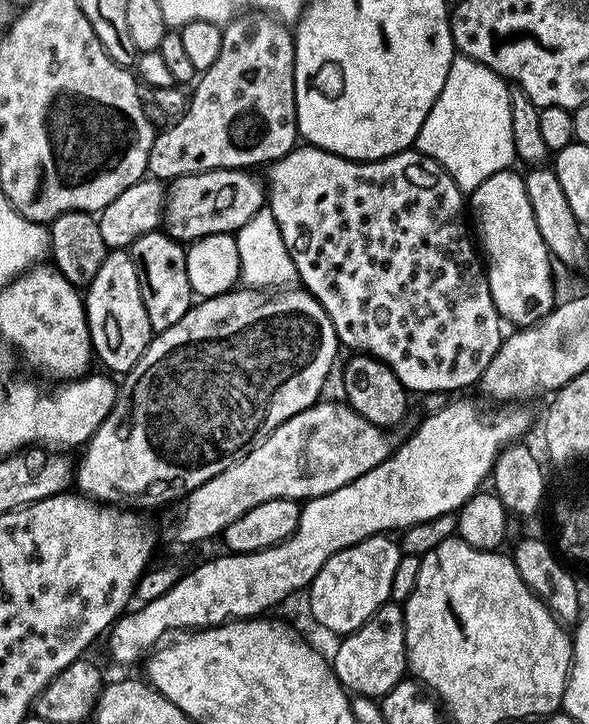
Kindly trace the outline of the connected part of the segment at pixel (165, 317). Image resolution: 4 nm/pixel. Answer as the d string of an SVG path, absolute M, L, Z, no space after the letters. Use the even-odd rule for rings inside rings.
M153 231L142 234L132 243L130 255L138 270L142 306L146 306L146 318L150 318L153 333L170 330L170 326L181 320L192 309L194 303L190 277L186 274L185 245L175 240L173 236Z

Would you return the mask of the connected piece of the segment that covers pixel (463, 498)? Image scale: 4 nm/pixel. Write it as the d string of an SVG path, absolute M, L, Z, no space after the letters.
M452 398L438 413L427 413L424 421L412 432L404 445L397 447L374 470L366 470L354 482L334 490L330 494L316 496L301 507L298 526L290 538L257 552L233 552L216 556L197 568L185 571L176 585L166 594L148 603L141 603L137 612L129 611L112 625L107 633L108 652L120 664L143 661L165 639L167 632L215 628L229 620L250 620L263 617L275 604L280 604L291 592L307 589L322 566L334 554L354 546L371 536L392 534L418 523L438 518L439 515L459 513L460 507L481 491L480 484L489 479L500 449L519 441L533 426L534 419L524 406L506 406L498 412L483 412L472 400Z

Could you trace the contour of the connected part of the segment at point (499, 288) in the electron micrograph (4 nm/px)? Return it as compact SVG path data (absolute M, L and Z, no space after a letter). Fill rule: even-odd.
M511 169L490 174L490 178L486 178L470 194L470 220L474 225L479 247L482 249L483 259L486 261L490 294L494 298L494 306L501 317L507 323L509 320L512 326L538 323L546 313L552 311L557 303L558 295L556 296L556 288L552 285L554 260L546 242L542 242L542 234L538 234L538 222L534 222L534 206L530 206L530 198L526 194L524 176Z

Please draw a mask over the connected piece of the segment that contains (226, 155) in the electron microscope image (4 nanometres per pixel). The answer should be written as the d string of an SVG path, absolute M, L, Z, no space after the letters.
M249 10L229 20L222 28L222 50L210 66L199 75L194 92L189 95L184 113L171 126L157 131L150 146L149 177L161 182L171 182L190 173L210 169L255 169L255 164L268 166L283 158L297 147L296 91L294 90L294 32L285 21L276 19L271 12Z

